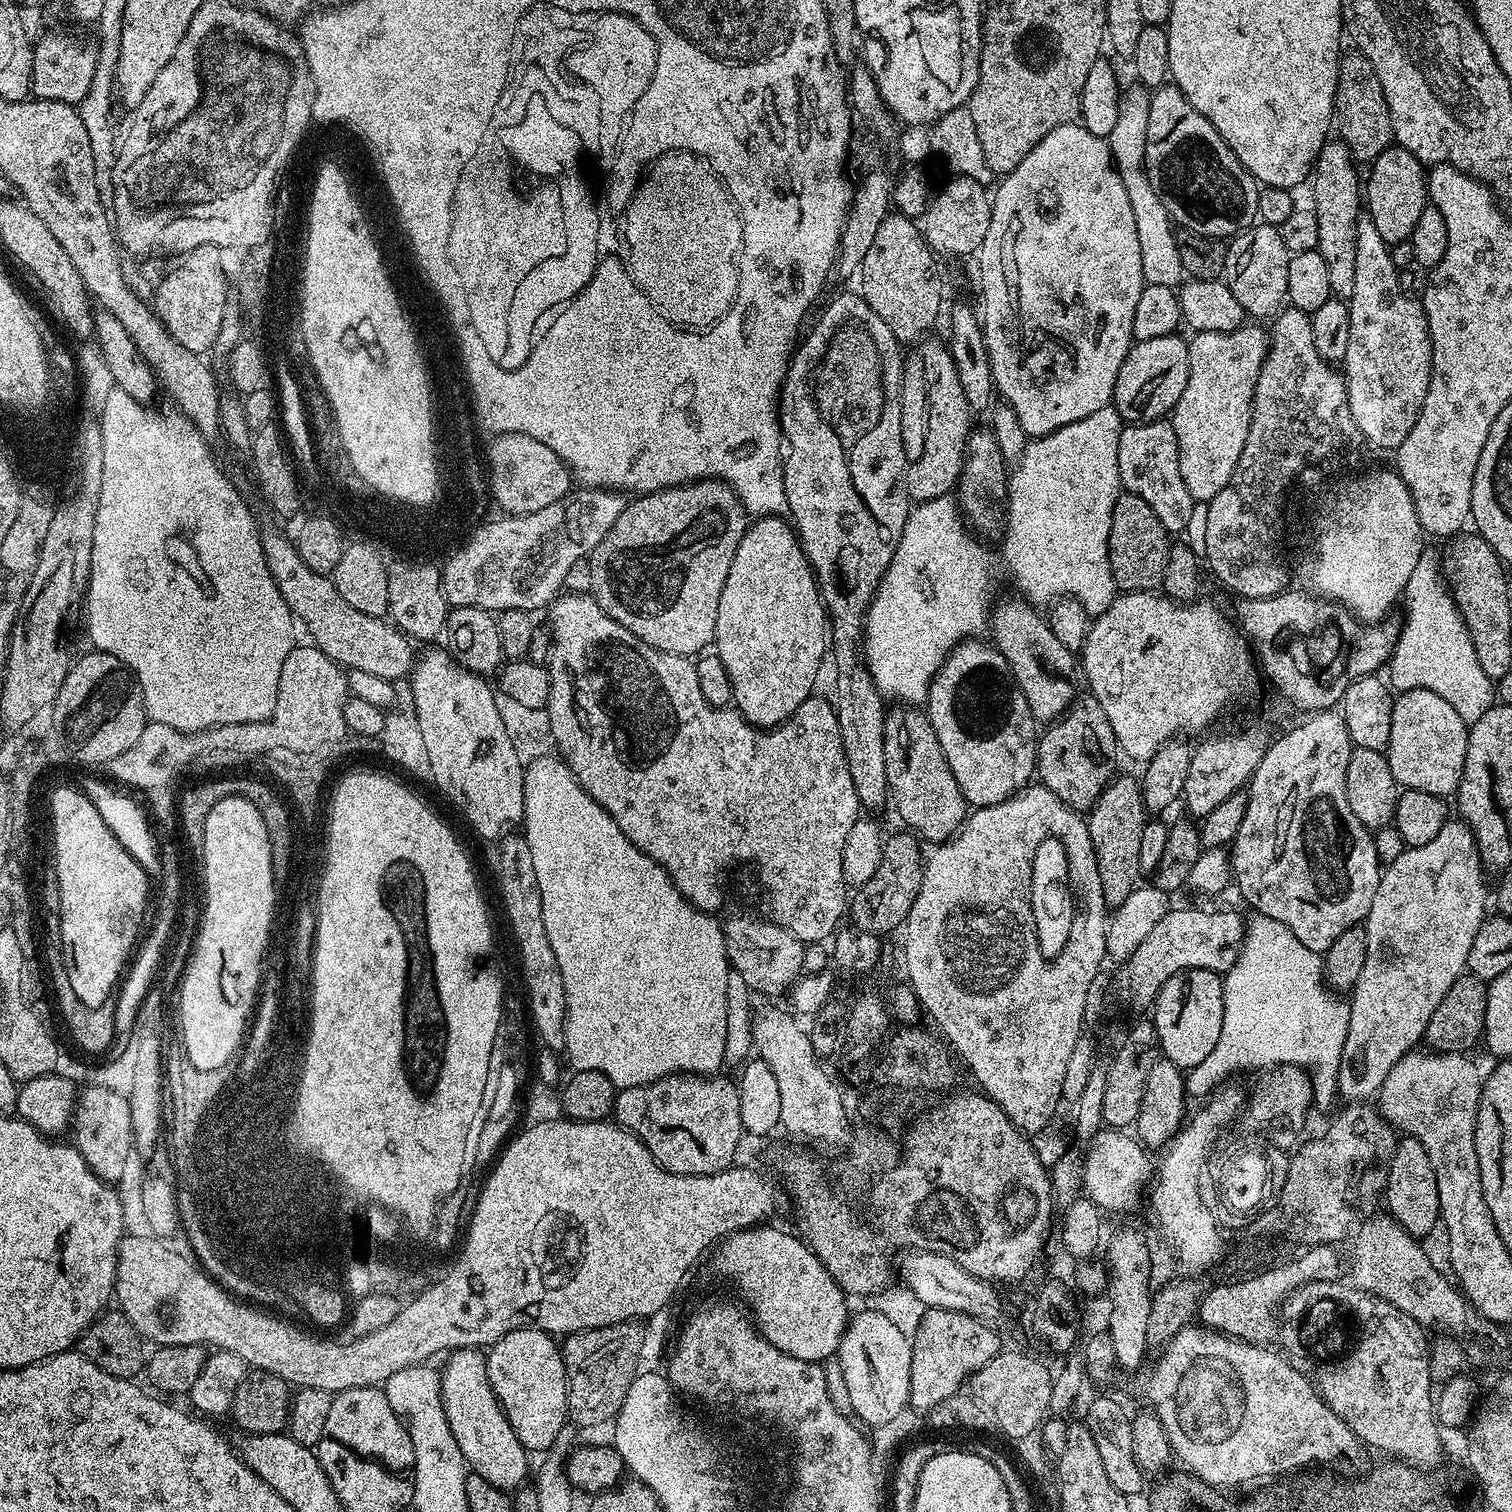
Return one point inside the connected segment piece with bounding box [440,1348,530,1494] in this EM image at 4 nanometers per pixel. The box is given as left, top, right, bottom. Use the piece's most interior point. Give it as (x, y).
(490, 1448)

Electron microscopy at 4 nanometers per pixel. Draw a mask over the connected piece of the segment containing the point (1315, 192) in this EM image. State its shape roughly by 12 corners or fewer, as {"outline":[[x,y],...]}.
{"outline":[[1329,139],[1312,165],[1317,249],[1333,297],[1354,294],[1362,176]]}

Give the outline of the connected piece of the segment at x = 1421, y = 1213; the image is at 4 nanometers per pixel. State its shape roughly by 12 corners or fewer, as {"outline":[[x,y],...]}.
{"outline":[[1397,1139],[1382,1200],[1411,1236],[1440,1224],[1422,1142]]}

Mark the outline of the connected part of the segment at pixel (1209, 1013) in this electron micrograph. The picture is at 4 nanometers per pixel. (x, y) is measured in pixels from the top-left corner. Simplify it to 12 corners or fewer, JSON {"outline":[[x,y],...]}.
{"outline":[[1191,968],[1150,1015],[1163,1059],[1210,1058],[1222,1034],[1221,973]]}

